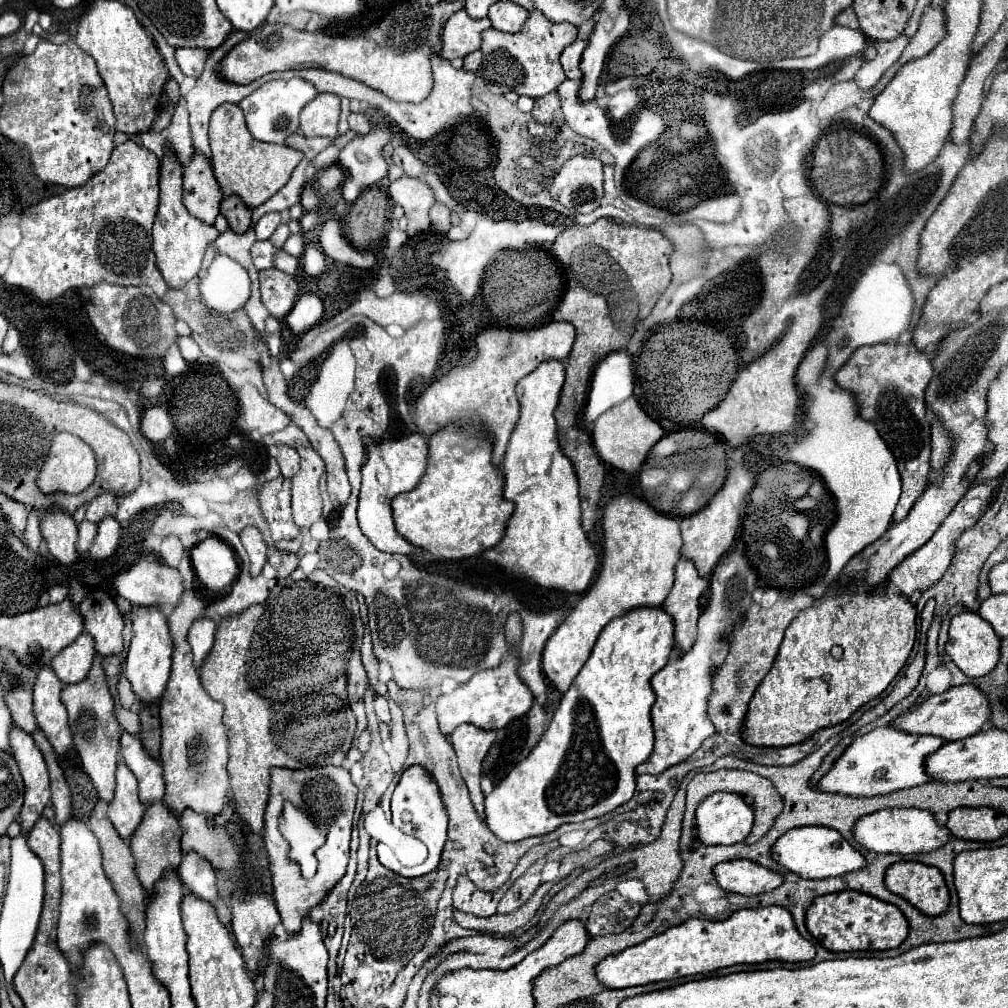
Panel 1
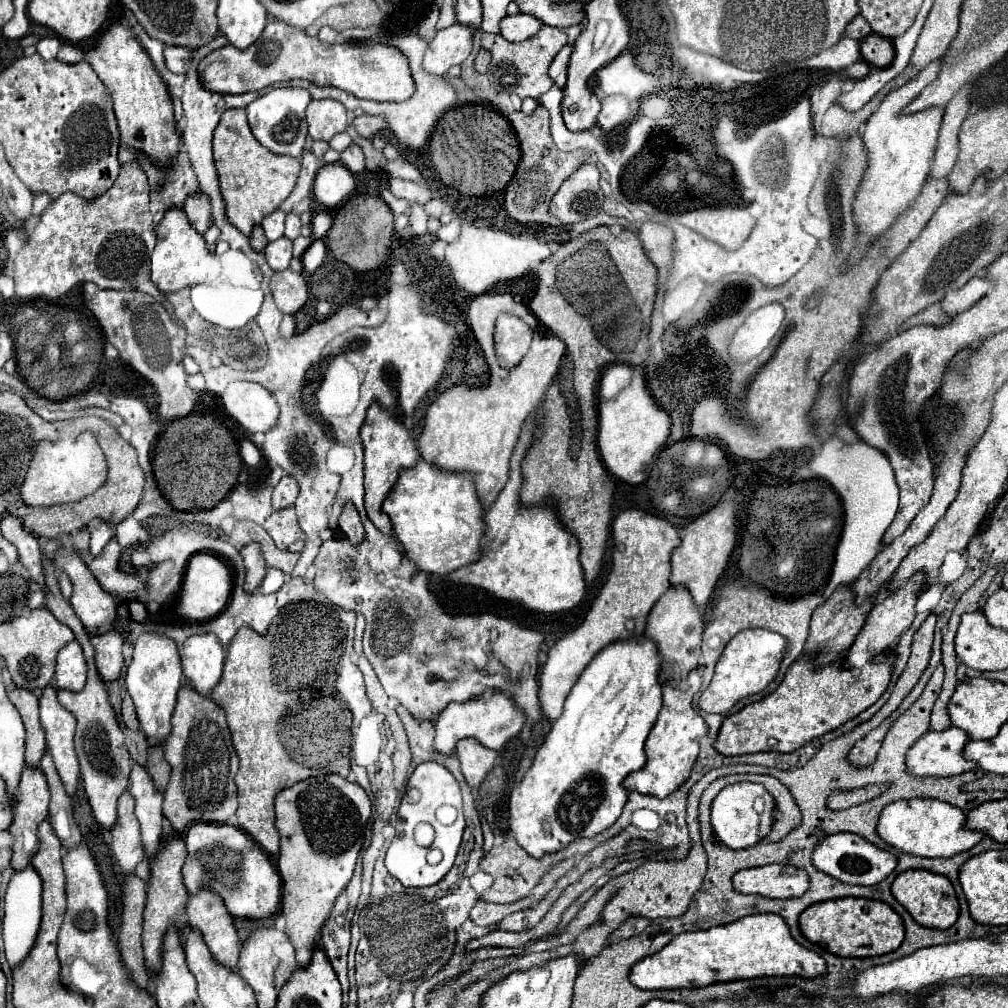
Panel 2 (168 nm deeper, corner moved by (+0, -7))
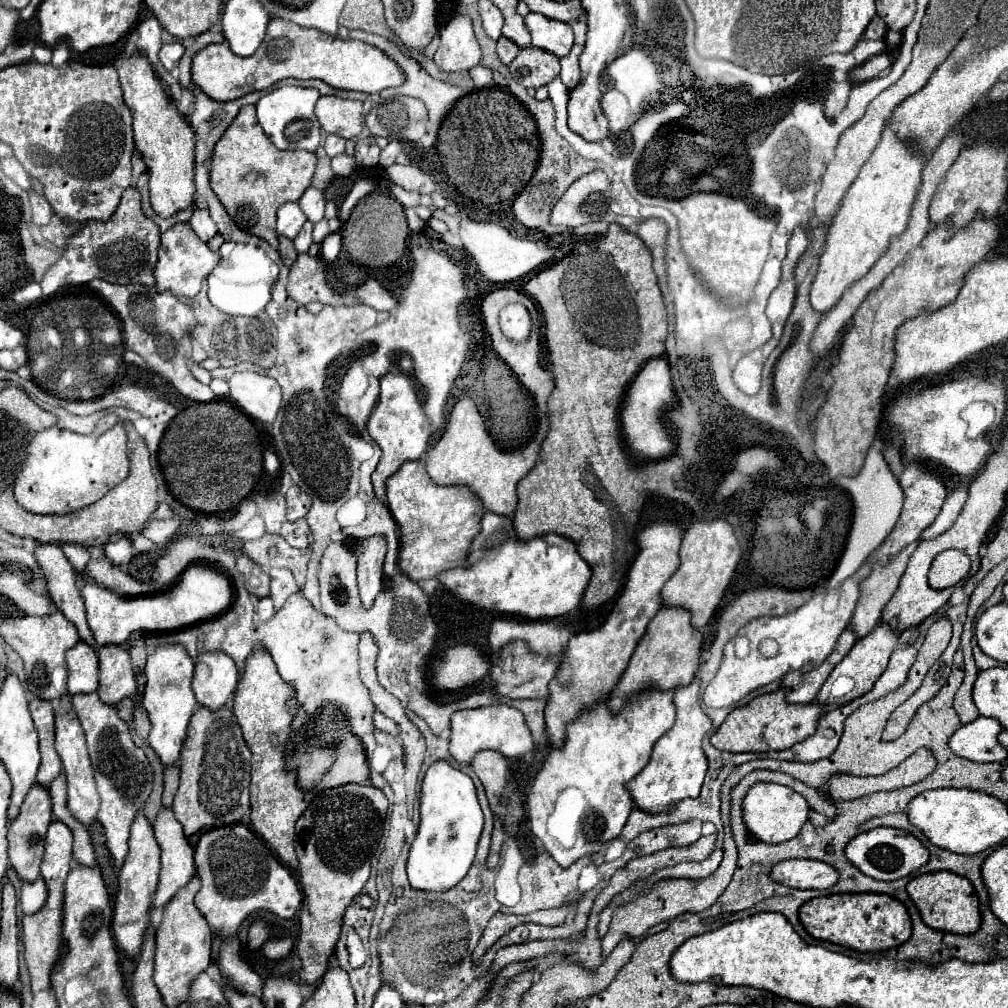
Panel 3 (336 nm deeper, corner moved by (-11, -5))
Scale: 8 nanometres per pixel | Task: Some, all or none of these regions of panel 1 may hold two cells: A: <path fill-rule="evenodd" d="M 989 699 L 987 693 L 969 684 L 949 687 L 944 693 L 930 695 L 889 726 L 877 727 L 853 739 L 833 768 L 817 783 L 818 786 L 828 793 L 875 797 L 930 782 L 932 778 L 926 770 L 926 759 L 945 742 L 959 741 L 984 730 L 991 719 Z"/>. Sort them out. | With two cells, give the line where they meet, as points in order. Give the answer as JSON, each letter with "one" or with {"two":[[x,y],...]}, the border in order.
{"A":{"two":[[889,727],[899,728],[916,734],[935,734],[941,736],[946,741]]}}

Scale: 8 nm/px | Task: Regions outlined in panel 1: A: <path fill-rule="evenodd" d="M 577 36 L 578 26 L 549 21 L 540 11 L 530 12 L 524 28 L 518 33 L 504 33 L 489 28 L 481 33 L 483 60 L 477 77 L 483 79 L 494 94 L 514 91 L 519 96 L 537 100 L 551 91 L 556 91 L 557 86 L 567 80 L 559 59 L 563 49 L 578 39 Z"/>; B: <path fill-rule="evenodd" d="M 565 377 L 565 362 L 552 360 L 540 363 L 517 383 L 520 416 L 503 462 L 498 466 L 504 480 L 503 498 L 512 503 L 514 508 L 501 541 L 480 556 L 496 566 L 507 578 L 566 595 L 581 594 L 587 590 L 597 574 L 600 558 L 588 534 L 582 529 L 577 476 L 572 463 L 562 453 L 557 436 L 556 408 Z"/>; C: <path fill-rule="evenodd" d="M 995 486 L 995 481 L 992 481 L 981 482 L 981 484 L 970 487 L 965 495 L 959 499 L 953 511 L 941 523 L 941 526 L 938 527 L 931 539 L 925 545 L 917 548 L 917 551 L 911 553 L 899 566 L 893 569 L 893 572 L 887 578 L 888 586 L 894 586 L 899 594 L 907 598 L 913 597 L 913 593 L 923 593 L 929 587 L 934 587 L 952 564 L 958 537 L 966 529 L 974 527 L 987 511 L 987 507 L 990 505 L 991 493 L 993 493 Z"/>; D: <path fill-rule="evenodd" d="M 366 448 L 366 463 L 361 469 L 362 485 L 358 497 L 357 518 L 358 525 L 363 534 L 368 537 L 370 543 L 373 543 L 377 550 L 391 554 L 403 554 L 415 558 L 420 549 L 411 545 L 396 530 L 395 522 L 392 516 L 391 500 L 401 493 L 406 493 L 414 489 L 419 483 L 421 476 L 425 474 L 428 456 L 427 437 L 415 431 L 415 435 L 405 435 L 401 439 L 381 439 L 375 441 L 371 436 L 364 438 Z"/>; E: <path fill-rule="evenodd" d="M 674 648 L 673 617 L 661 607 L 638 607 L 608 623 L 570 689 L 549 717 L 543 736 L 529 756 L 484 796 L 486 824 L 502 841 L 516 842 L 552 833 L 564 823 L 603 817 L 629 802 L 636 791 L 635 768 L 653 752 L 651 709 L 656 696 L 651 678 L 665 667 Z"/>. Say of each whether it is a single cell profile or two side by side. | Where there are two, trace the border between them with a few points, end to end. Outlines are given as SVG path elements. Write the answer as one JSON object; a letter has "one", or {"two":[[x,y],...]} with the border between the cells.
{"A":"one","B":"one","C":"one","D":"one","E":"one"}

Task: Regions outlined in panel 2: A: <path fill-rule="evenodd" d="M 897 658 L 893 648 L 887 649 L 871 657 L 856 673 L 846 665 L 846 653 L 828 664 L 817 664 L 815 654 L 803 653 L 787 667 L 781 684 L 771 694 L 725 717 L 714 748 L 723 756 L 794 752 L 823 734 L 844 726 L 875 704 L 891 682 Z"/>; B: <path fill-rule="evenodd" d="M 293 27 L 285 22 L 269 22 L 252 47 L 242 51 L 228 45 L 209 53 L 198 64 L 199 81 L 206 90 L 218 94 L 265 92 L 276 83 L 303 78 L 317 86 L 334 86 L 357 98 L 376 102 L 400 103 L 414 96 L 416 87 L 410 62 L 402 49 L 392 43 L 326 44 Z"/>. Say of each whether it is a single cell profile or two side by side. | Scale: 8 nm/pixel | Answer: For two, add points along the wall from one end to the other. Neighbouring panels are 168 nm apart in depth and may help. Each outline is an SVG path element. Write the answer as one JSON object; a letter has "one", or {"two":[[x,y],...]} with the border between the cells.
{"A":"one","B":"one"}

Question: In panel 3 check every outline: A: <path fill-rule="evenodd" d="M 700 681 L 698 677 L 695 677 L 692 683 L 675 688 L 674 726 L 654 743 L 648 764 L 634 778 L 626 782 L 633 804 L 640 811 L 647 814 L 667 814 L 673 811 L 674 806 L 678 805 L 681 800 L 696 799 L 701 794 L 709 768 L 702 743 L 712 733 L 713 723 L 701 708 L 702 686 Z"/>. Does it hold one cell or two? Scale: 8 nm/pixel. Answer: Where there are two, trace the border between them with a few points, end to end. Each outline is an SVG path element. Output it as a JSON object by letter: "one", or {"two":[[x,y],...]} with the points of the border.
{"A":"one"}

